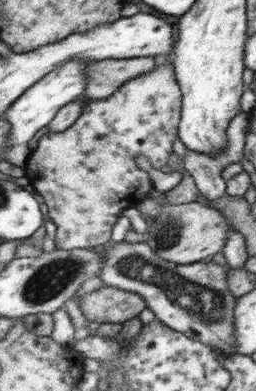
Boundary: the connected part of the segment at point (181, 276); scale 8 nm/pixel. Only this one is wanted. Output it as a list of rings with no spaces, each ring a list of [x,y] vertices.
[[[108,240],[98,247],[102,254],[102,269],[98,271],[98,278],[104,285],[142,295],[146,308],[154,313],[156,320],[191,339],[206,343],[210,348],[218,349],[224,357],[236,352],[233,347],[236,300],[226,286],[226,266],[211,261],[176,265],[156,256],[144,241]]]

